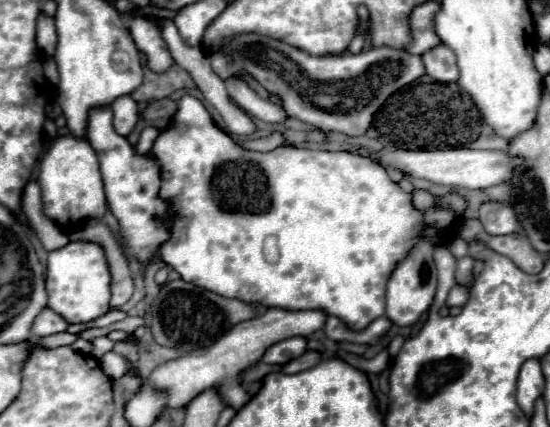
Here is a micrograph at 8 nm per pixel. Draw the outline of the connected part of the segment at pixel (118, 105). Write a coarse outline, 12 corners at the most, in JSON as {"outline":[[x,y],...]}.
{"outline":[[123,95],[111,103],[113,127],[129,135],[139,119],[137,103]]}

